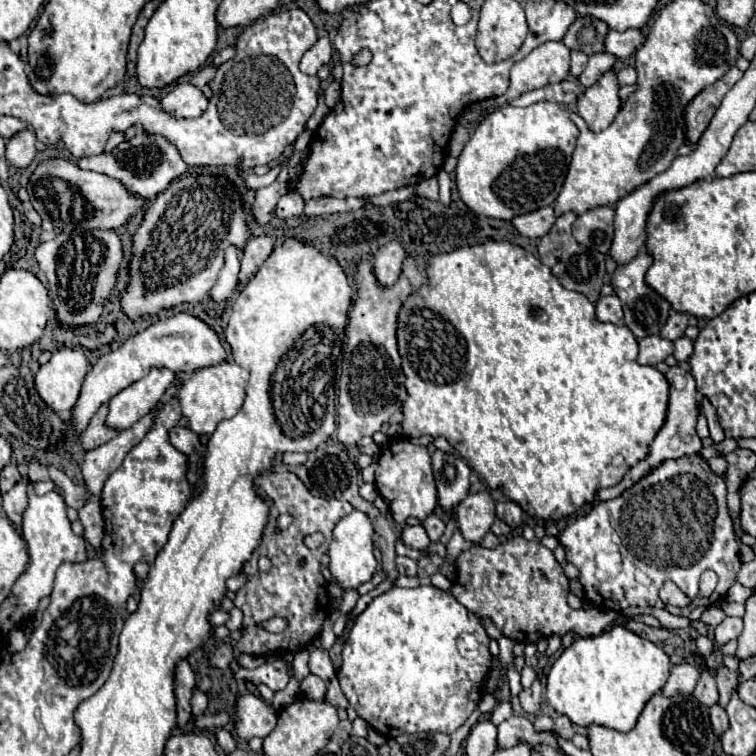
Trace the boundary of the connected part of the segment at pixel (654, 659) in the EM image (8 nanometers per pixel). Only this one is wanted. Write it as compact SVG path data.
M611 626L599 636L577 638L563 650L547 676L547 702L577 726L599 724L629 732L649 698L665 686L669 672L671 660L659 646L623 626Z

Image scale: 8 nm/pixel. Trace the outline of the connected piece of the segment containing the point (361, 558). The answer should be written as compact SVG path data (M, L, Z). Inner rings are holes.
M353 510L333 528L333 540L329 546L329 570L343 590L357 588L359 584L371 580L375 574L377 560L373 556L373 534L375 530L371 518L359 510Z

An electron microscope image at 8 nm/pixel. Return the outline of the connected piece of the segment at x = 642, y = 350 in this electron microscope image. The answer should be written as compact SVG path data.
M645 336L639 340L639 364L655 366L657 362L663 362L673 352L673 342L665 340L661 336Z

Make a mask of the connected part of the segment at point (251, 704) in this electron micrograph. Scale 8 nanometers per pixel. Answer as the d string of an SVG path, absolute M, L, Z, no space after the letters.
M253 694L241 696L237 700L237 716L239 716L237 734L243 740L251 740L255 736L267 738L277 726L277 712L267 702Z

